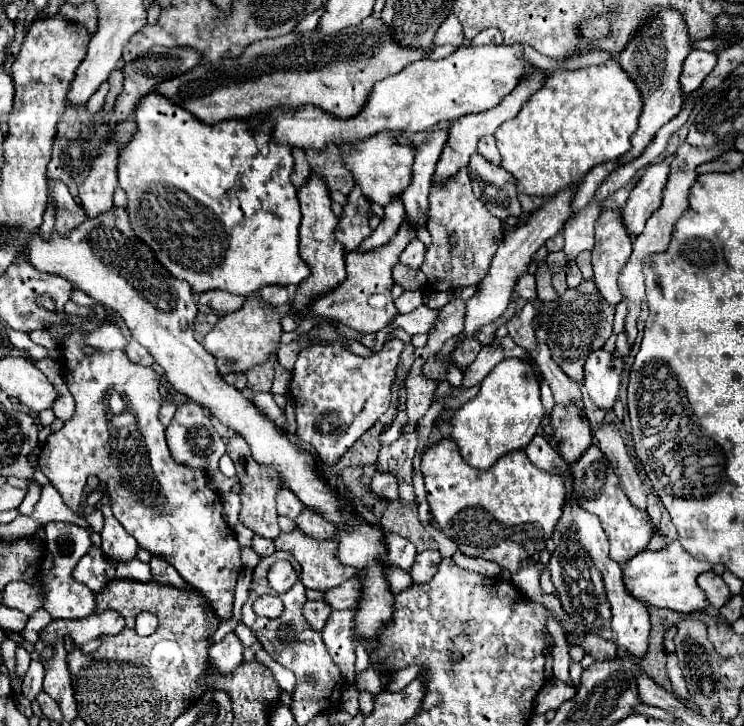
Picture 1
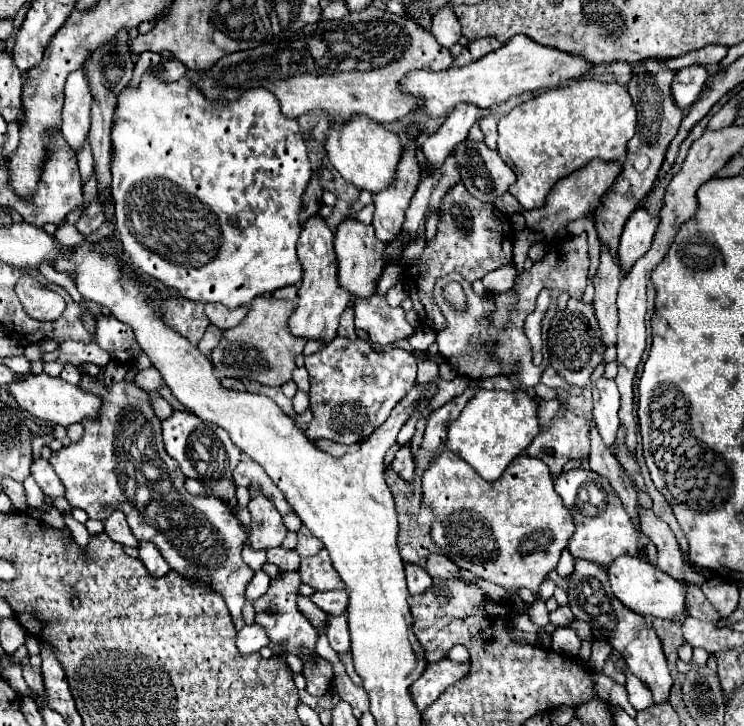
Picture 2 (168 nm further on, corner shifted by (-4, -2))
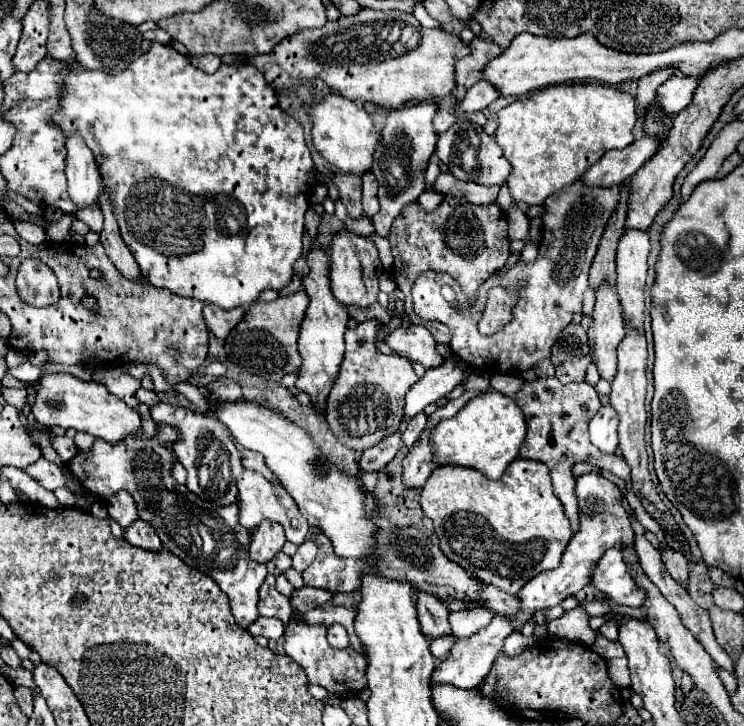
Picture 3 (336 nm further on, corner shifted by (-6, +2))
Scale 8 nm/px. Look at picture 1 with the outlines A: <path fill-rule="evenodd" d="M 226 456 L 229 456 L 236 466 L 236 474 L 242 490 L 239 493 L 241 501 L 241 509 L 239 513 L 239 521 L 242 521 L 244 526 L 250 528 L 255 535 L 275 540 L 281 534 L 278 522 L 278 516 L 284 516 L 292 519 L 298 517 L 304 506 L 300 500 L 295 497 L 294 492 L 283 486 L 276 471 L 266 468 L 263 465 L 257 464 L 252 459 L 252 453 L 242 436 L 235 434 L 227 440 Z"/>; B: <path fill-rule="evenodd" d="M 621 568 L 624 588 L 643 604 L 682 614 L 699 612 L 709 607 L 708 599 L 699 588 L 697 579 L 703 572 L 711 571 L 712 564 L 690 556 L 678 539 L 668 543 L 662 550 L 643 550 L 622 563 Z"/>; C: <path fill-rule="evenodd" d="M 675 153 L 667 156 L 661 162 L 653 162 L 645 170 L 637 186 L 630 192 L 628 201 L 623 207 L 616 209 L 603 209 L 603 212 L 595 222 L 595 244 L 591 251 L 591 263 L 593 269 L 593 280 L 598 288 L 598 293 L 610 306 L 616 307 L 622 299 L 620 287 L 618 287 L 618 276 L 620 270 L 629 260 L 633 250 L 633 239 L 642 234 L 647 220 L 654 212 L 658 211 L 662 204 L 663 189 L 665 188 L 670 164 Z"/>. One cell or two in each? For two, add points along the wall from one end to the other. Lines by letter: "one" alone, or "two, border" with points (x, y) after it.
A: two, border (283, 486), (277, 490), (275, 496), (276, 513), (278, 515)
B: one
C: two, border (619, 209), (621, 222), (632, 239)

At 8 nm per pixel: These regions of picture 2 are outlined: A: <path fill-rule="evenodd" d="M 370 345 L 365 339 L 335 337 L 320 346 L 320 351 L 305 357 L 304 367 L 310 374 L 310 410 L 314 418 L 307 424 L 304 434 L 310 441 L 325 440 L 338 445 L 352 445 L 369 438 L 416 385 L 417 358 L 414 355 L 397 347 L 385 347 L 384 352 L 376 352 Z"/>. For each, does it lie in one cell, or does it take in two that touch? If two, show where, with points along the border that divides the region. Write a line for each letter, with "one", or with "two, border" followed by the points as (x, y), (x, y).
A: one

